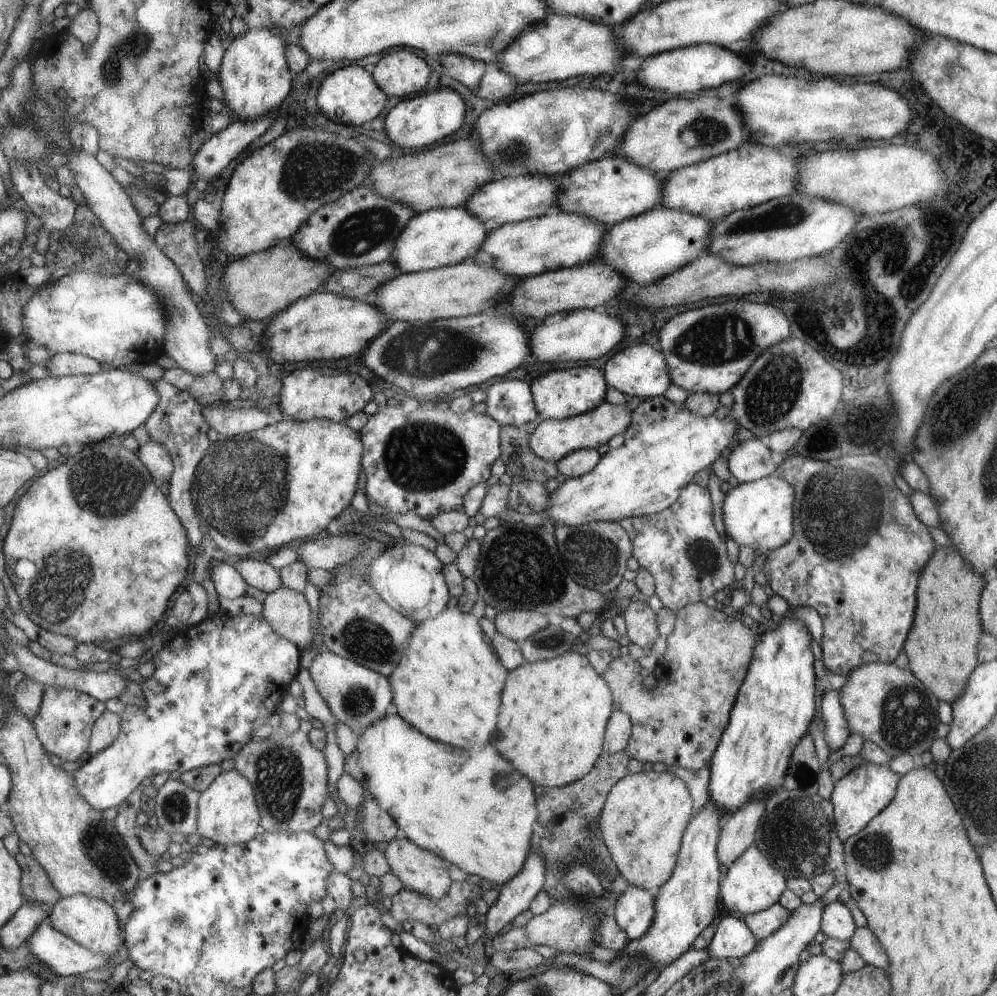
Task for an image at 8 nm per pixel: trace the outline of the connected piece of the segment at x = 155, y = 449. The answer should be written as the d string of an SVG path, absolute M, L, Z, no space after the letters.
M150 439L148 443L138 450L138 455L147 465L159 488L170 484L170 478L174 475L175 470L174 457L165 448L165 445Z

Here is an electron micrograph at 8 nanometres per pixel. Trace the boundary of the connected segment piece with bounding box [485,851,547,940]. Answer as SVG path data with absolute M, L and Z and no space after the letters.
M536 851L527 857L521 872L499 889L496 903L486 913L485 934L489 939L506 931L512 920L531 906L535 896L544 890L546 872L542 854Z

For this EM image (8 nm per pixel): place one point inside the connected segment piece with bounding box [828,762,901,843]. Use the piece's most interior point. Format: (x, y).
(861, 793)

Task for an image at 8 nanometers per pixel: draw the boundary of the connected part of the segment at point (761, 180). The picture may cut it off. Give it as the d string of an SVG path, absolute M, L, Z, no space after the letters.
M742 142L730 151L664 174L660 206L716 222L730 212L793 193L799 157L795 147L770 149L753 142Z

